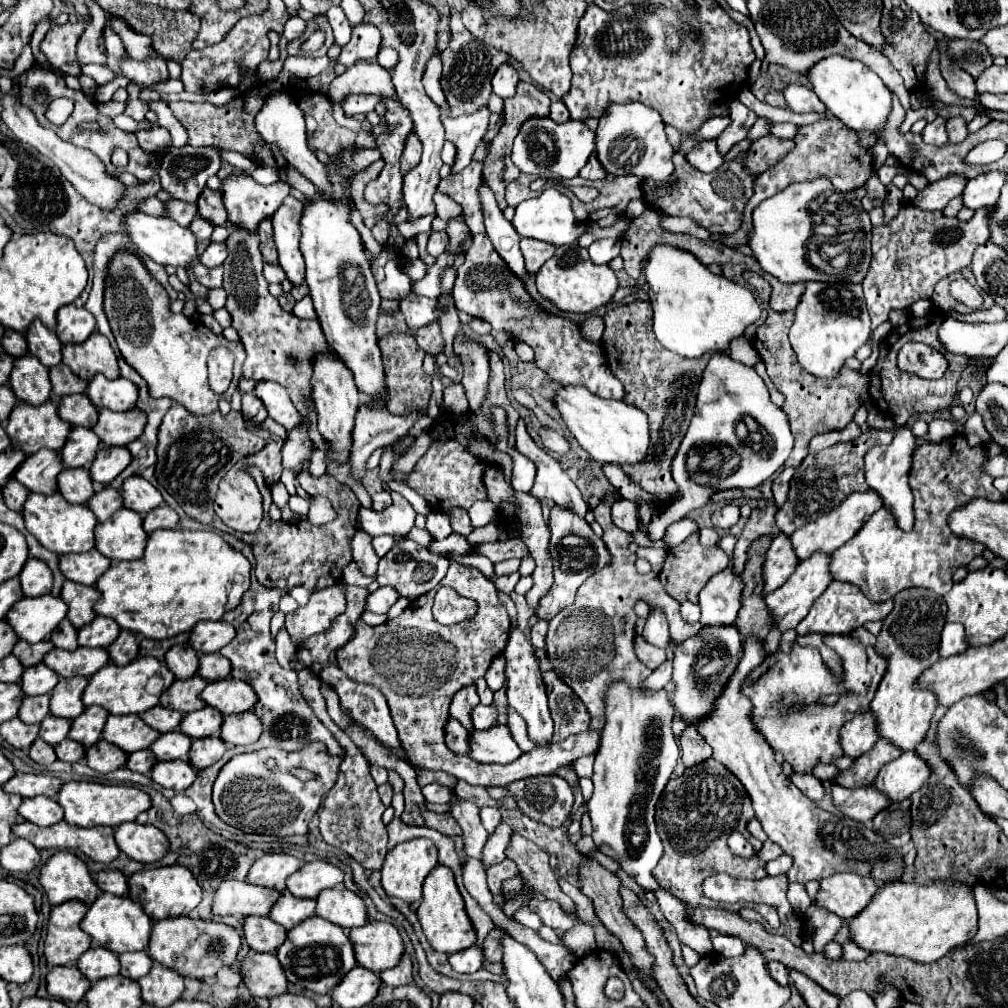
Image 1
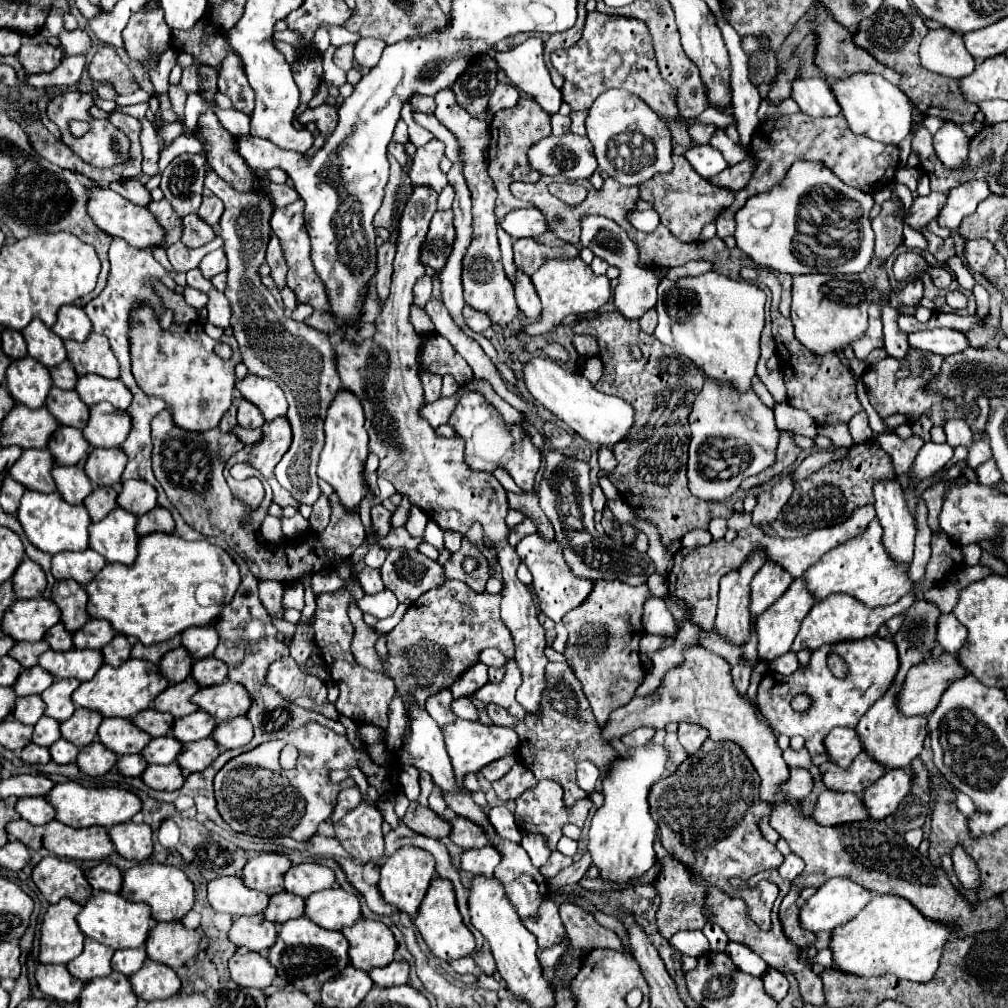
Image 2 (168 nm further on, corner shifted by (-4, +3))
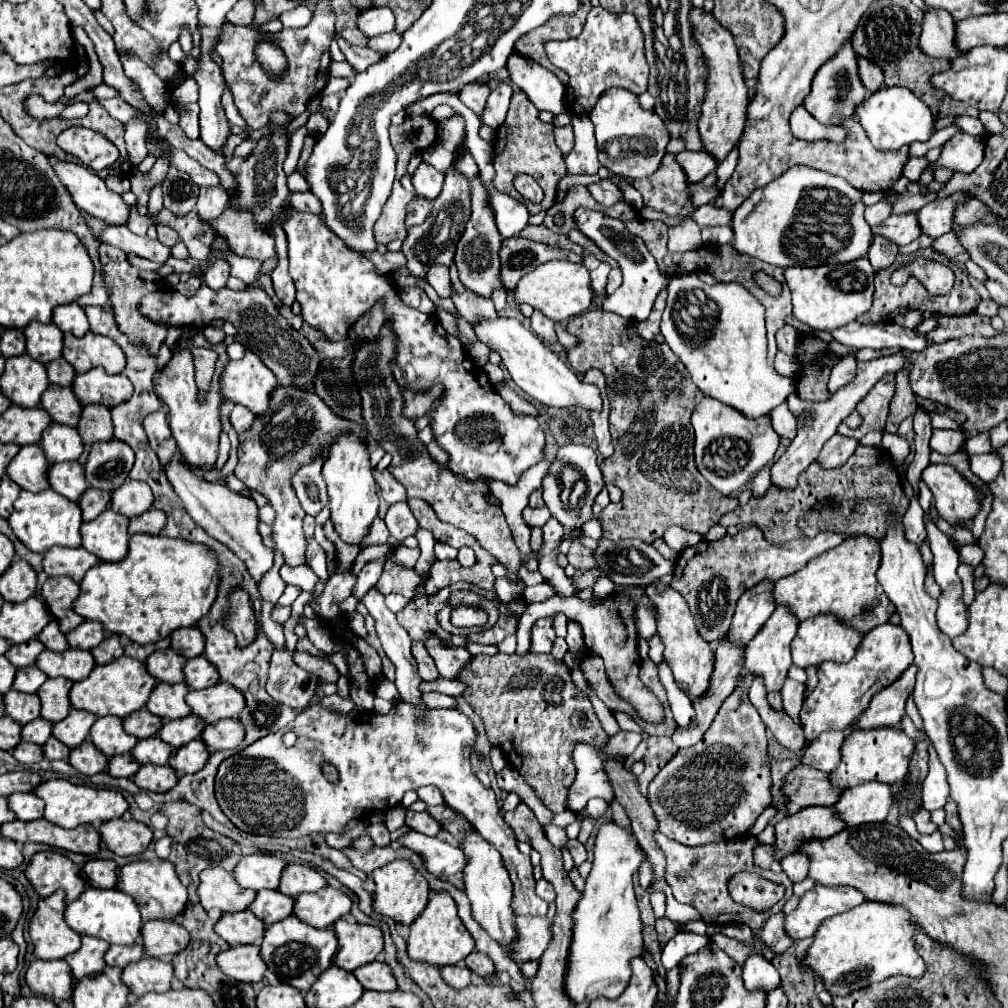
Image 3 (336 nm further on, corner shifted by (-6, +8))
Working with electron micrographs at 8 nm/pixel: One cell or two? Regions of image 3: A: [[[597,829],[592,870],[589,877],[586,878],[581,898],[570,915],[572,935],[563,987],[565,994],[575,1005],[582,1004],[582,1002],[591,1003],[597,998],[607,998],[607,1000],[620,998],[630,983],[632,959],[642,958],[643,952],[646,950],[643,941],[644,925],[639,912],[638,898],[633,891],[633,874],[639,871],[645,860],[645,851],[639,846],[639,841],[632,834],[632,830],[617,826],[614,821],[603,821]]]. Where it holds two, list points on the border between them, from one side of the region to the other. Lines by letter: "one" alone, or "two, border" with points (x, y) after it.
A: one

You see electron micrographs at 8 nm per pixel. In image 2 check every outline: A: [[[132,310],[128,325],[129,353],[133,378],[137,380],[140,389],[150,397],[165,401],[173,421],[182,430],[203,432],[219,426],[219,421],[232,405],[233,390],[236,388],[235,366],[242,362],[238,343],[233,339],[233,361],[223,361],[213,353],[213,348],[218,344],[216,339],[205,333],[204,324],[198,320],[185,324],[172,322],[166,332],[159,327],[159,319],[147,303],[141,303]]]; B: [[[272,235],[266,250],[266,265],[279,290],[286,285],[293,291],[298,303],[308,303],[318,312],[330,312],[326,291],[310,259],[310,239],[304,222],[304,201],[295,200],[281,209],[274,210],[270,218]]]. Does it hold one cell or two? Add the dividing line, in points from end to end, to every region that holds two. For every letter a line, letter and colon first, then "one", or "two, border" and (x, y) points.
A: one
B: two, border (272, 232), (278, 239), (286, 262), (286, 284)

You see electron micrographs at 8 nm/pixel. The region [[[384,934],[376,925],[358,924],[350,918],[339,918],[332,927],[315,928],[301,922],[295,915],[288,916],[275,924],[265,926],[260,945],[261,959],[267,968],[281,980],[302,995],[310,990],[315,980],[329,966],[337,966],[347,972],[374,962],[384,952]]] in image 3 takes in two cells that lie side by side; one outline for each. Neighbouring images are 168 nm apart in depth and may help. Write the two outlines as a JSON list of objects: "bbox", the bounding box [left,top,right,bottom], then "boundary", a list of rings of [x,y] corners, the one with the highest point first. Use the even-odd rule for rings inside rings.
[{"bbox":[260,915,338,995],"boundary":[[[292,915],[275,924],[265,926],[260,954],[267,968],[281,980],[281,983],[292,986],[304,995],[319,978],[319,974],[332,966],[338,946],[338,938],[332,927],[308,926],[307,923],[301,922],[295,915]]]},{"bbox":[332,918,384,972],"boundary":[[[339,918],[332,925],[338,938],[338,950],[332,965],[347,972],[374,962],[378,954],[384,952],[384,934],[376,925],[358,924],[350,918]]]}]

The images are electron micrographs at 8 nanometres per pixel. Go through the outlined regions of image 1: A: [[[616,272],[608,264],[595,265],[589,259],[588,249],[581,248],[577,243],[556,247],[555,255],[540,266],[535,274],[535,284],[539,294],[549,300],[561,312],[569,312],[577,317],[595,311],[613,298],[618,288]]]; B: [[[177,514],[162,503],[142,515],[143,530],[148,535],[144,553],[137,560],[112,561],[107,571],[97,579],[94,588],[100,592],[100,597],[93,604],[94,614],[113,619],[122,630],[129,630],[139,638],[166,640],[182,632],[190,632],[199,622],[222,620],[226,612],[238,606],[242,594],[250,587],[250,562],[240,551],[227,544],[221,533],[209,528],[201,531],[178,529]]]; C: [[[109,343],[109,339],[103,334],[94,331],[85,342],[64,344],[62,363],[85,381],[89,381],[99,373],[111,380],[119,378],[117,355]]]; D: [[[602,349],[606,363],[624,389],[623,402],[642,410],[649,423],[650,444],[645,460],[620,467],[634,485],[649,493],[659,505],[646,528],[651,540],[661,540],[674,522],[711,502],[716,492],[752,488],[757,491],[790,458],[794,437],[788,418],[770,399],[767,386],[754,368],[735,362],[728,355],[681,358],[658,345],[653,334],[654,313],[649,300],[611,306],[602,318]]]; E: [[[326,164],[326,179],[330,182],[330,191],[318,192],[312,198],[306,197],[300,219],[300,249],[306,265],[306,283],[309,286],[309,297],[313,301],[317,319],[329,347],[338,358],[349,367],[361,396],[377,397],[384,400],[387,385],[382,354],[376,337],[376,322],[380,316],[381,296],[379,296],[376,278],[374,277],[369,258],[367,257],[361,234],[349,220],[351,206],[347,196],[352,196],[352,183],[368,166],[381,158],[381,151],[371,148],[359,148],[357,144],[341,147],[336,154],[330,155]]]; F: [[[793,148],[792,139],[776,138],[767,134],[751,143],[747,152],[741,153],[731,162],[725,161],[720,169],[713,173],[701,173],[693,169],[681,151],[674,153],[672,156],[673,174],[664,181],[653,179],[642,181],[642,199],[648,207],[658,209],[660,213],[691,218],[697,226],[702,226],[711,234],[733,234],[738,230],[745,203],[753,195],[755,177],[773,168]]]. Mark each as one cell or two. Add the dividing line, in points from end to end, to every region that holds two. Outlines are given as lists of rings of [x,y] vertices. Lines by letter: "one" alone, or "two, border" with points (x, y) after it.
A: one
B: two, border (177, 529), (159, 528), (148, 535)
C: one
D: two, border (710, 355), (696, 390), (694, 412), (671, 462), (672, 480), (680, 494), (661, 508)
E: one
F: two, border (745, 152), (742, 159), (743, 169), (754, 177)

